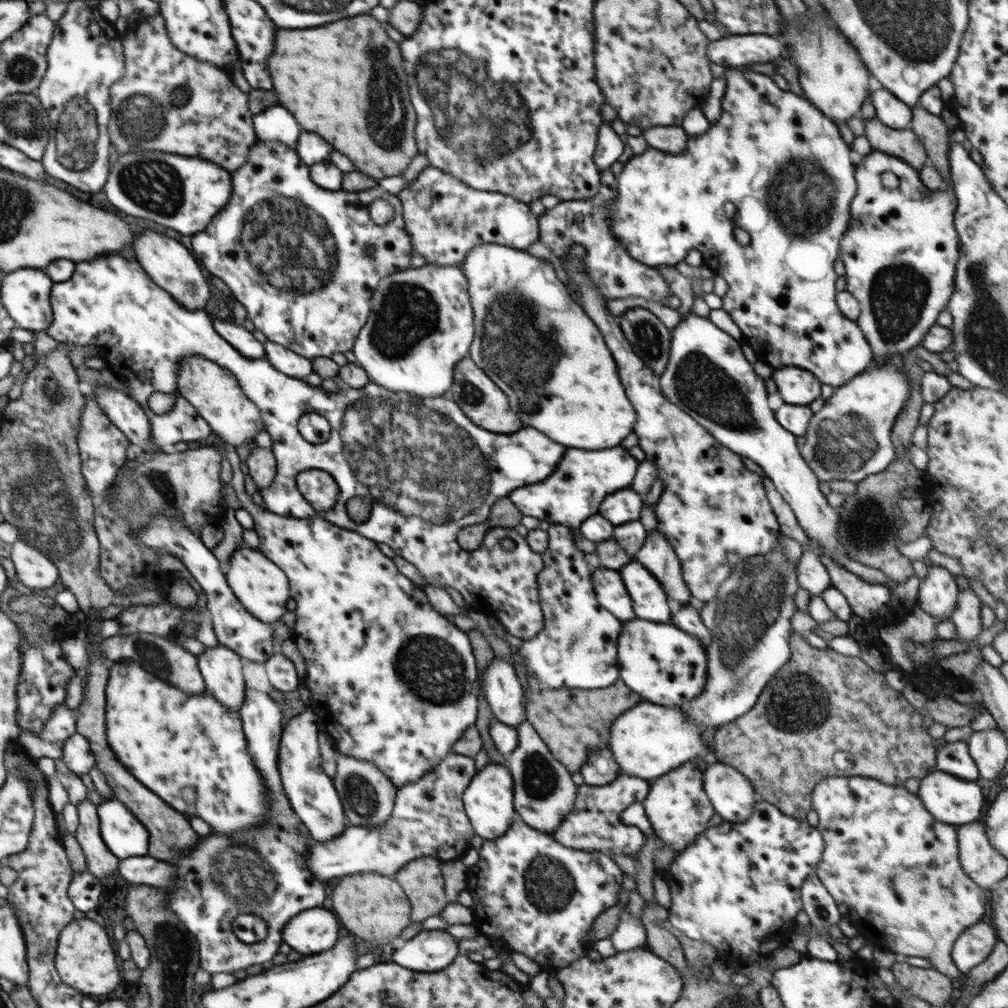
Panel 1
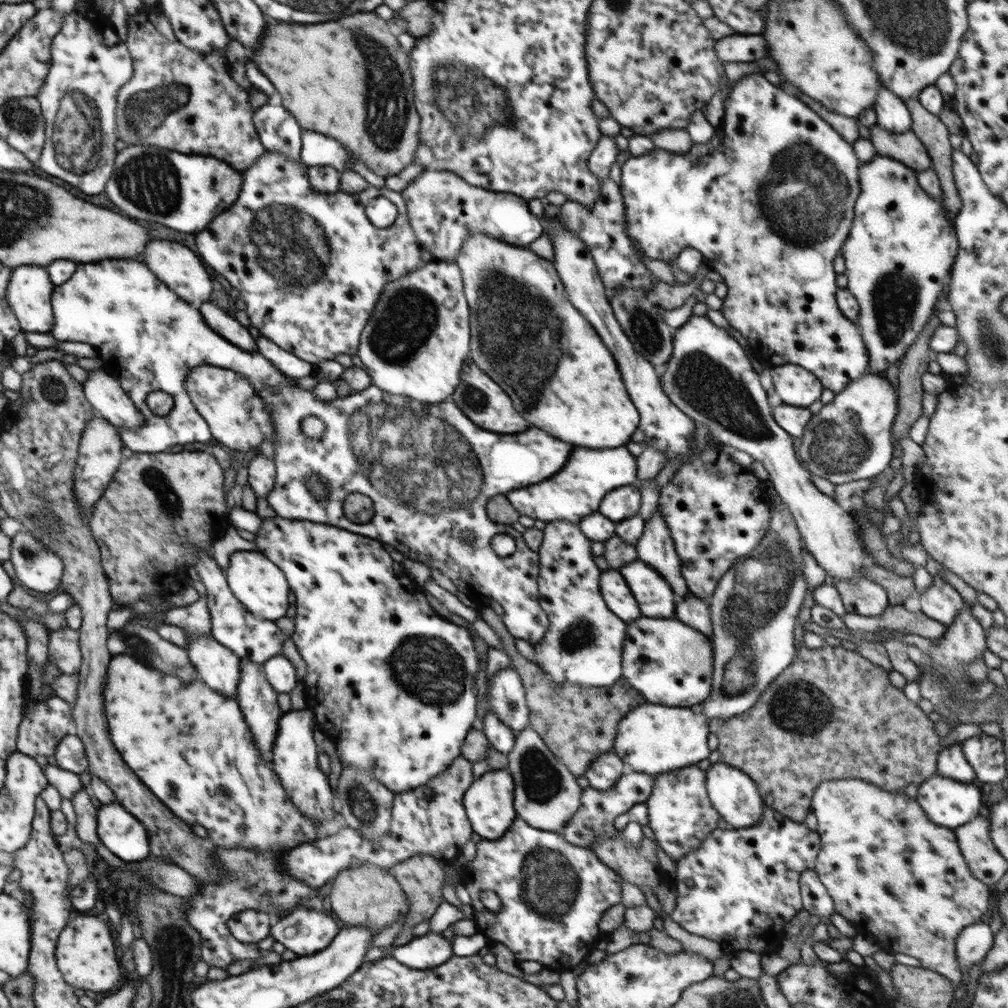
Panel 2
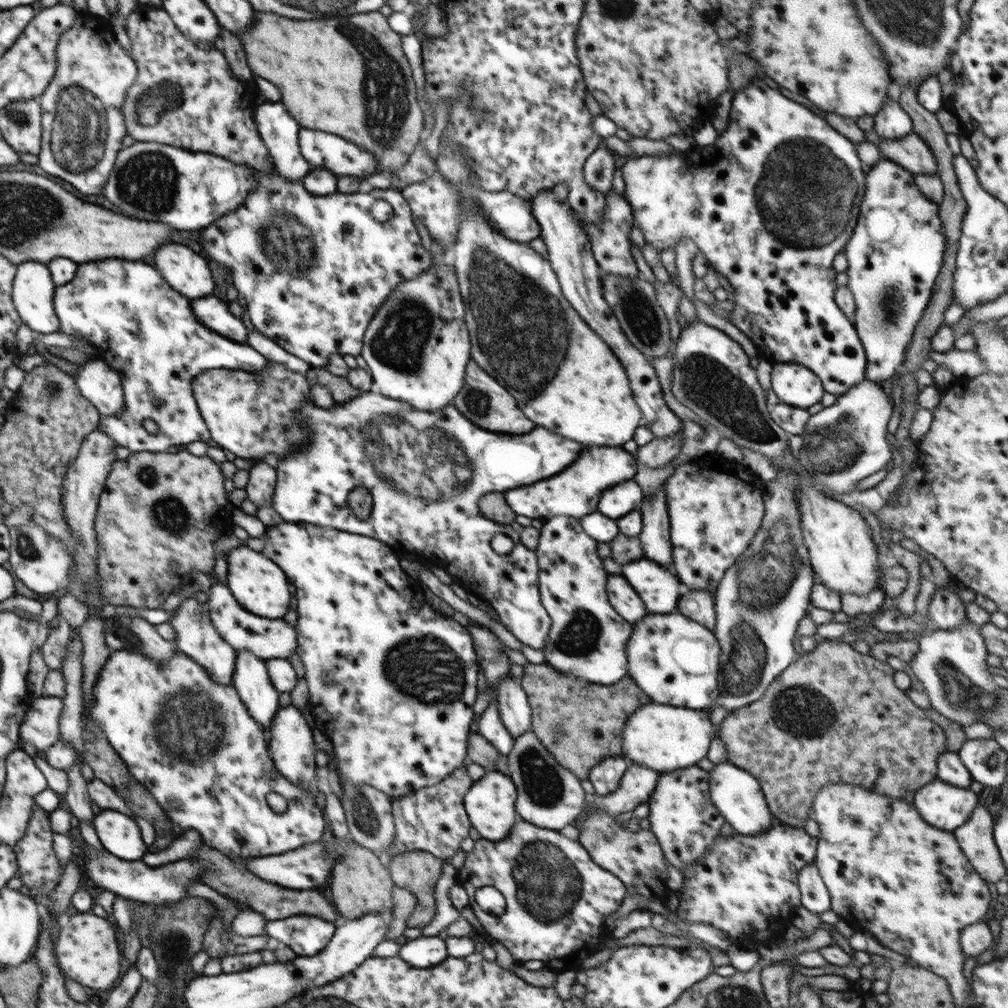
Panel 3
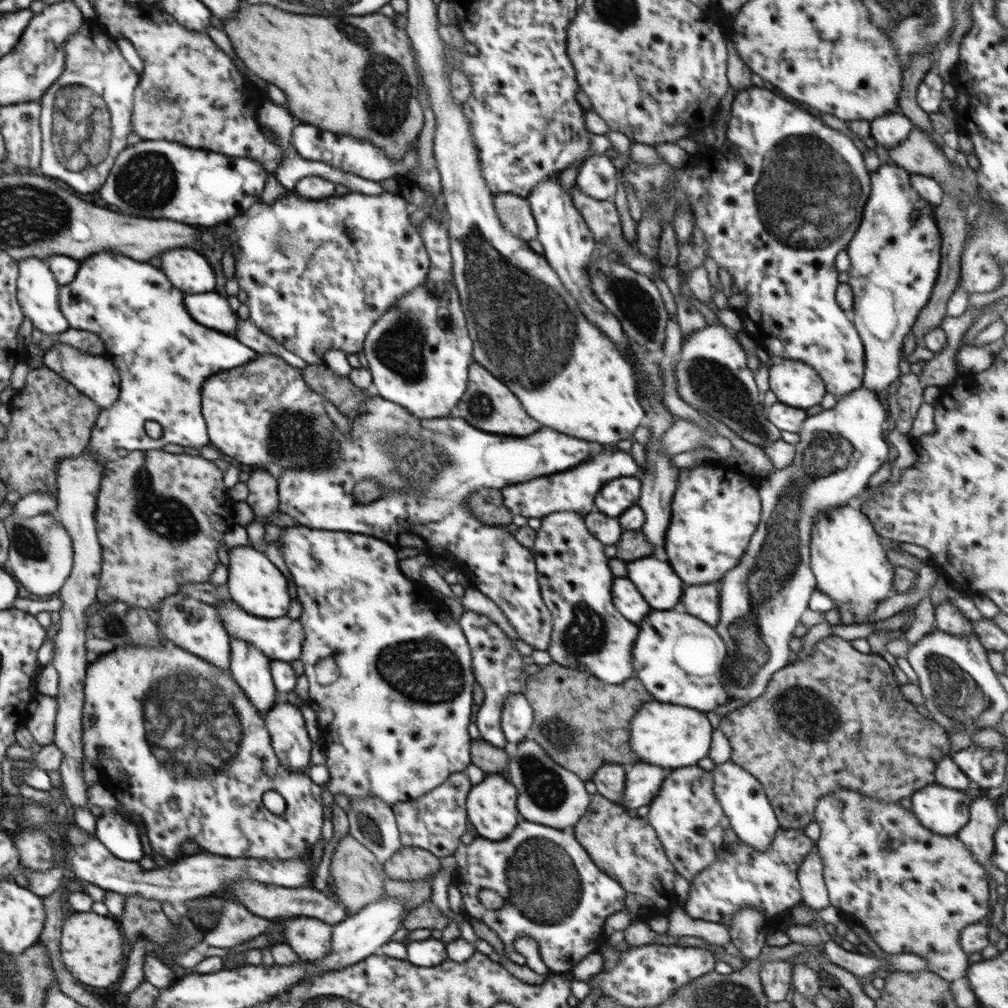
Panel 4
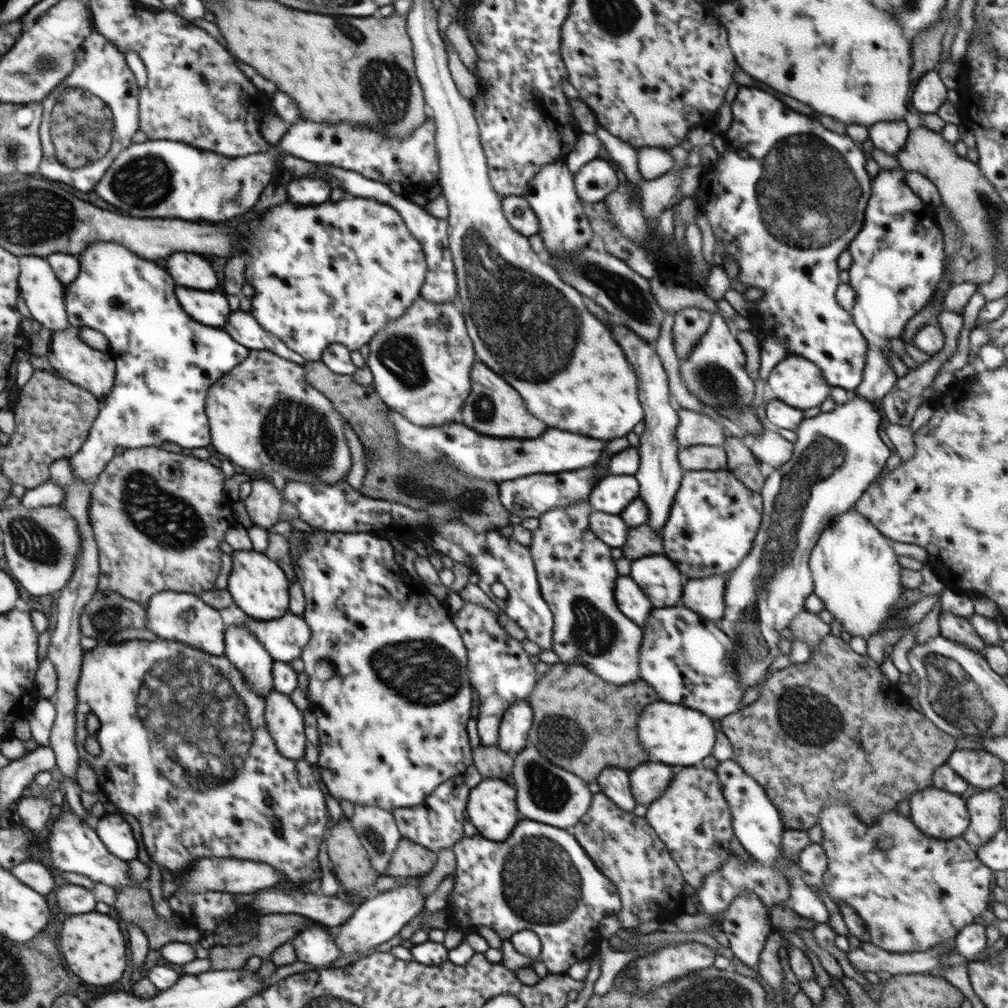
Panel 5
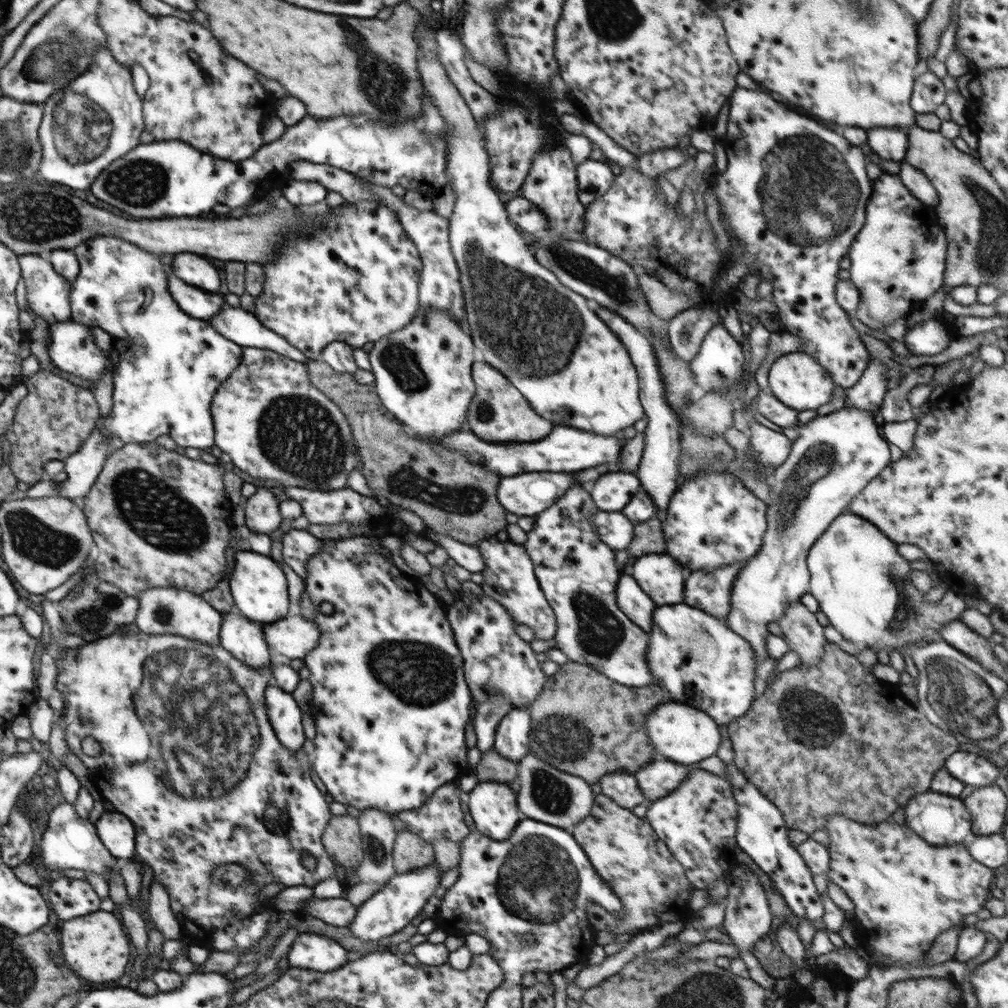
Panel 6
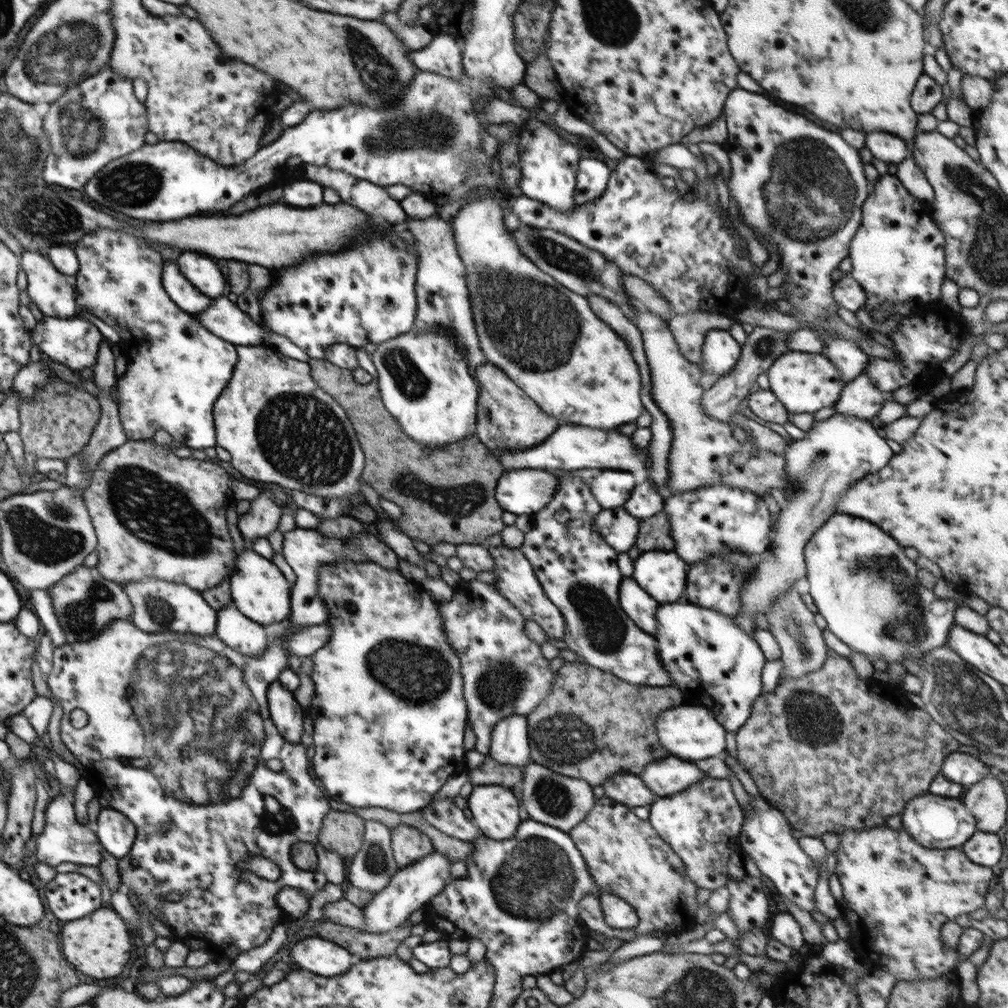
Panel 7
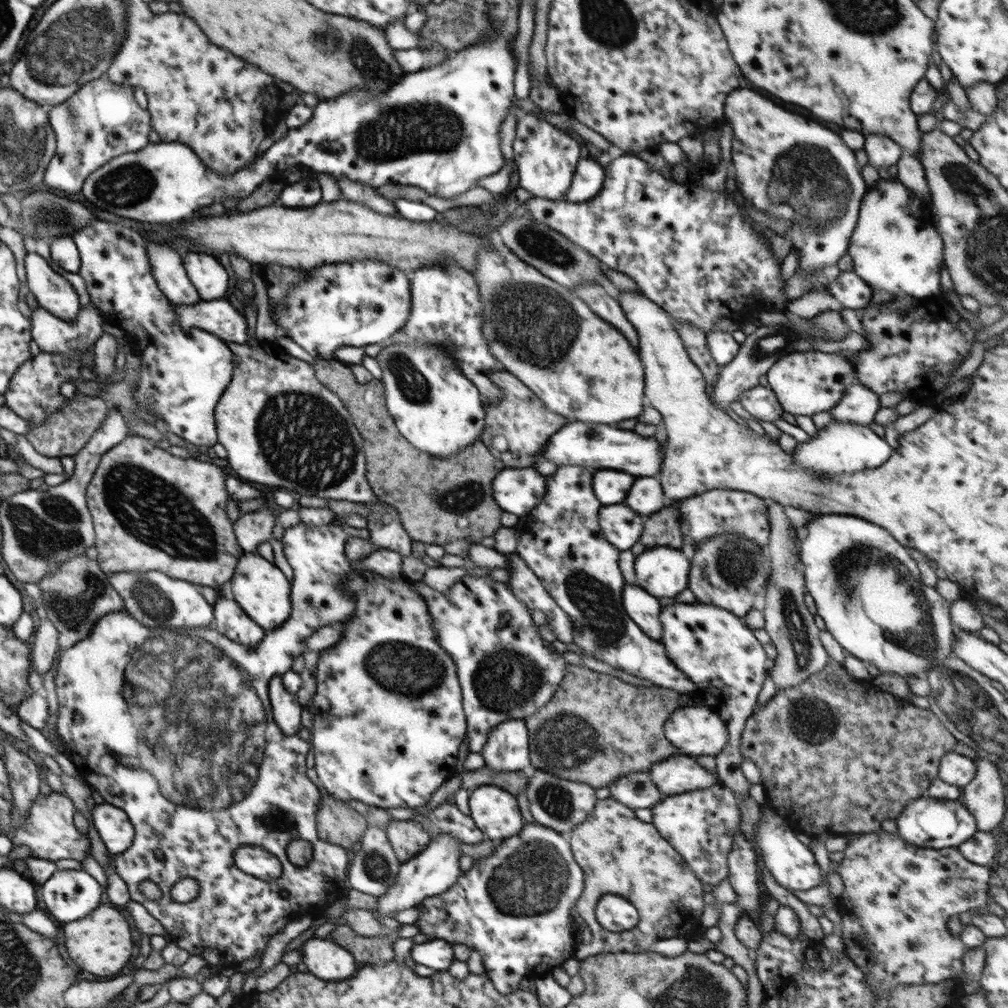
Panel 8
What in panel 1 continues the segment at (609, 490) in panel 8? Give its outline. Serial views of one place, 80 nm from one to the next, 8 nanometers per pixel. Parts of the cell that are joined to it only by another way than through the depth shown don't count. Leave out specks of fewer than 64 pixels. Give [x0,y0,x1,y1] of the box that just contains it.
[599,488,643,526]

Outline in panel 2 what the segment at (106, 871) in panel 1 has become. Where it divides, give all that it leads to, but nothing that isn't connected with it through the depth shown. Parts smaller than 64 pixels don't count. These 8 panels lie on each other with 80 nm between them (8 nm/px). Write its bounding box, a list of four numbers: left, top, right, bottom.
[71,787,101,852]

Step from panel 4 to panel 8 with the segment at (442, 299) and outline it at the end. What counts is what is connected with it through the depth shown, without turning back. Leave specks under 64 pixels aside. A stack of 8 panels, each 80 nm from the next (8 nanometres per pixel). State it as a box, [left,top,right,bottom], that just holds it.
[376,343,485,457]

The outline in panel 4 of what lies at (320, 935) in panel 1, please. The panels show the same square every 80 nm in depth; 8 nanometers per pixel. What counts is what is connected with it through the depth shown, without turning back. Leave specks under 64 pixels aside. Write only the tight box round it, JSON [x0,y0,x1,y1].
[203,900,333,962]

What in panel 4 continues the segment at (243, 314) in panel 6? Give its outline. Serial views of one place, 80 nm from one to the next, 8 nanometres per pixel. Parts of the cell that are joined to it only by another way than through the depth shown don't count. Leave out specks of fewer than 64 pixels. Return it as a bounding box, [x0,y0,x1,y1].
[233,318,307,372]

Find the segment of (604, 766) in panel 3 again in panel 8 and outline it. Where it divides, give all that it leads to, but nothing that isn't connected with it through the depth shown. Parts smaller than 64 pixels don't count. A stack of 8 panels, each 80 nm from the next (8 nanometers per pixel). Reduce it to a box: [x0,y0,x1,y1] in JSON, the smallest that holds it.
[607,771,665,810]

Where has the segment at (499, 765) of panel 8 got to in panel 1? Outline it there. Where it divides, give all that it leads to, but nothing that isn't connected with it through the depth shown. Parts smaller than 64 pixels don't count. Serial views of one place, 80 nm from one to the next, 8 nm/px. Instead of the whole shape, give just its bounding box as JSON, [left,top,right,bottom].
[482,658,524,728]

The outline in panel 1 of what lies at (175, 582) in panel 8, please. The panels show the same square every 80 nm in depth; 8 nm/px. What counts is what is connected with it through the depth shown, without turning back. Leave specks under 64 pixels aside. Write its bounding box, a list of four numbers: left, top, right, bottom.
[197,645,247,712]

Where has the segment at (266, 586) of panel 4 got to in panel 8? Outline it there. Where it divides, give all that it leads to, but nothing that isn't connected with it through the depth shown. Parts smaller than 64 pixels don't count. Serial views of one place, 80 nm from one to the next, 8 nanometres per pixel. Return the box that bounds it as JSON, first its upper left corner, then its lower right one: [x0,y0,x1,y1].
[227,553,291,630]

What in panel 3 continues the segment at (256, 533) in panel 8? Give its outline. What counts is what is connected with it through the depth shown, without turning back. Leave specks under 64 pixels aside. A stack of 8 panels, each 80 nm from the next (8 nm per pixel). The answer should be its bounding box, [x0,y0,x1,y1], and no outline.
[245,461,277,506]

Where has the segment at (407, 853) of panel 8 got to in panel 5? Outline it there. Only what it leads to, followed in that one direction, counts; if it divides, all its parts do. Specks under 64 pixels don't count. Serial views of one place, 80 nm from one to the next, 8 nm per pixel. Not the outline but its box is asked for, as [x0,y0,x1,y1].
[385,837,437,878]

